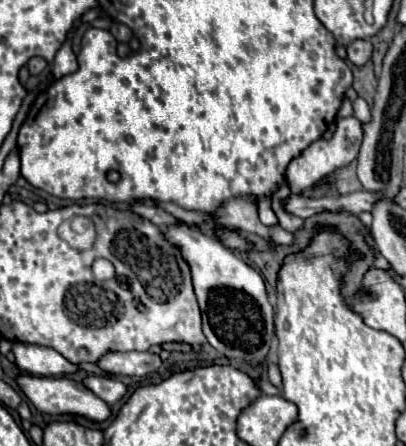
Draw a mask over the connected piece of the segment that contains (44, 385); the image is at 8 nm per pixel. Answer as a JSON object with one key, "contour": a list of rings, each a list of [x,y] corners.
{"contour":[[[19,376],[17,382],[19,382],[21,390],[27,394],[27,398],[35,404],[35,408],[45,414],[83,416],[91,422],[105,422],[111,416],[109,404],[103,402],[97,394],[93,394],[83,382],[75,382],[71,378],[33,378],[33,376]]]}

